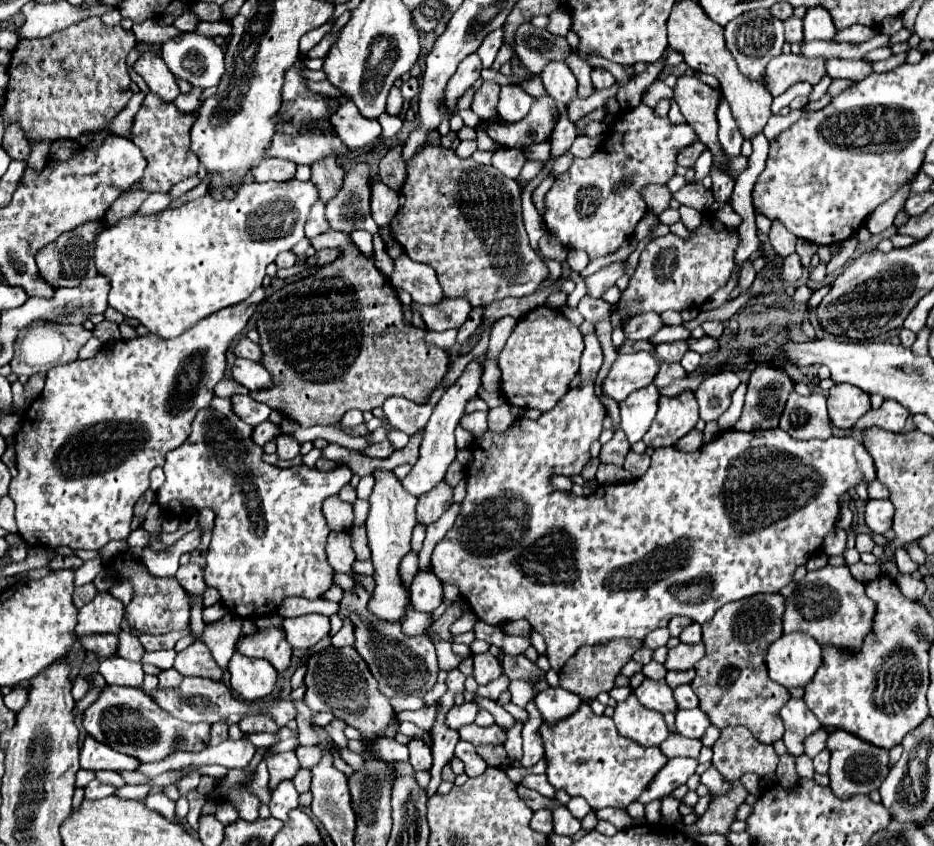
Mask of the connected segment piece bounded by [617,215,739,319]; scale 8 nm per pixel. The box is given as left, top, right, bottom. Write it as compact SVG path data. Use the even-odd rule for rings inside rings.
M705 215L701 227L691 231L691 235L693 237L689 241L683 241L681 237L669 233L647 243L639 257L639 267L635 269L629 287L621 293L617 303L617 309L625 309L623 319L647 311L663 313L669 309L685 311L699 307L729 281L739 235L729 233L713 215Z

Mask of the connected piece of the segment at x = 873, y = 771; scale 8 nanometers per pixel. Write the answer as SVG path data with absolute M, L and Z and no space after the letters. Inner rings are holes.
M829 731L827 749L831 753L831 789L839 799L849 799L851 795L869 795L873 789L879 789L883 779L889 773L889 753L883 749L877 749L859 737L847 733L847 731Z

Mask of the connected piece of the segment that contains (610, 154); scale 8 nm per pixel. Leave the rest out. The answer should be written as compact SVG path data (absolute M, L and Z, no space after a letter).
M641 103L633 109L627 109L621 113L619 121L615 121L609 129L609 133L603 139L603 145L599 151L595 151L587 159L575 159L571 169L563 173L551 187L551 191L545 197L547 211L543 215L543 221L557 239L567 249L581 249L591 259L615 253L623 241L633 237L633 231L639 223L639 219L647 213L645 199L641 195L641 189L651 183L665 185L677 169L677 155L681 149L695 143L699 137L695 135L693 127L687 123L671 123L667 117L661 119L655 115L653 107Z

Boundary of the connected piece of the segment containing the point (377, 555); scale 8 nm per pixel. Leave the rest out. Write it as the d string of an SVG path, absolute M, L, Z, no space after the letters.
M377 469L373 471L375 485L369 497L369 515L367 515L367 537L371 549L371 561L375 565L375 591L369 601L369 611L383 621L401 621L405 607L409 605L409 593L403 589L399 579L399 563L411 551L411 533L415 527L415 503L417 497L407 493L393 471Z

